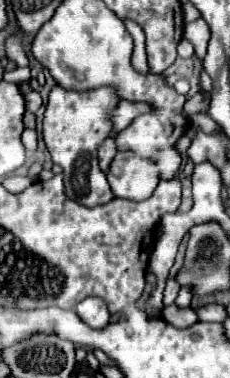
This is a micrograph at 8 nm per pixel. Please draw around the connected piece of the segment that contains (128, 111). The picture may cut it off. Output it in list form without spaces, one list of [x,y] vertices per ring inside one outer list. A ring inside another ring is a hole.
[[[118,101],[116,109],[110,111],[110,123],[112,123],[112,135],[122,131],[134,117],[148,111],[144,103],[130,103],[130,101]]]

